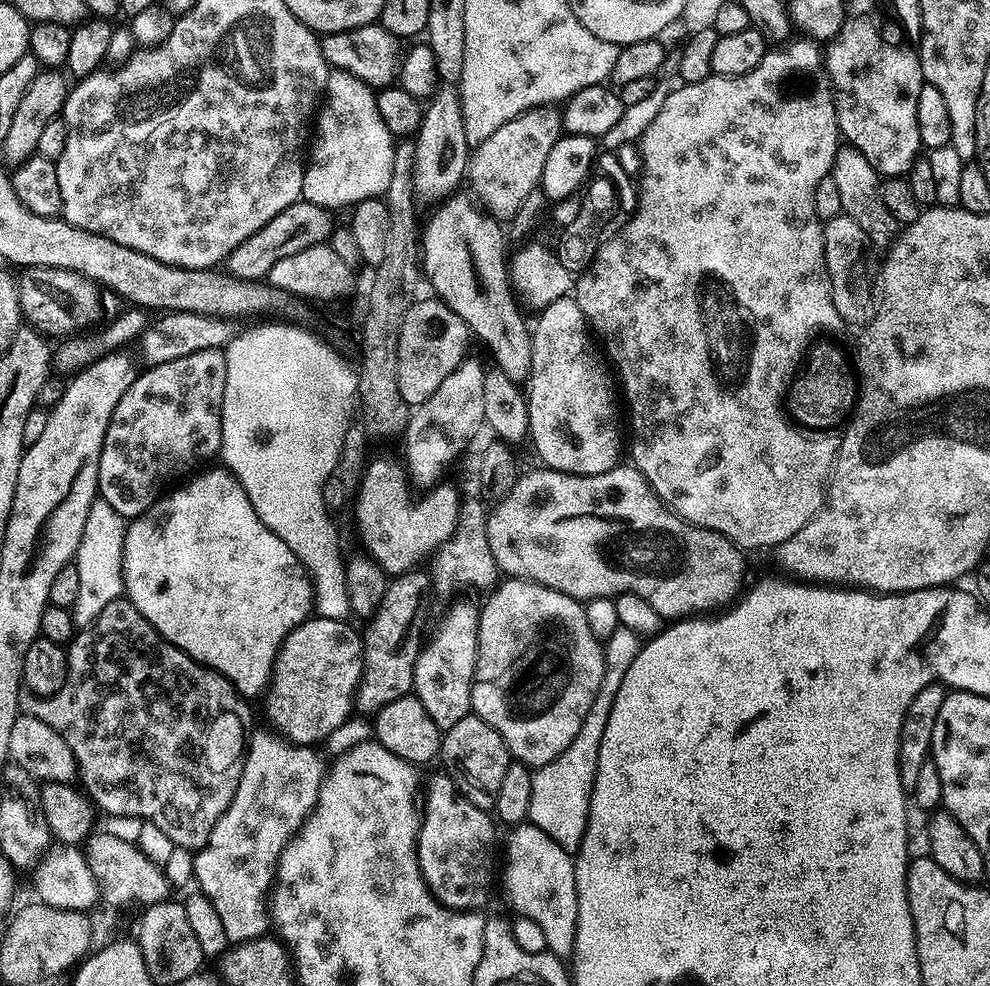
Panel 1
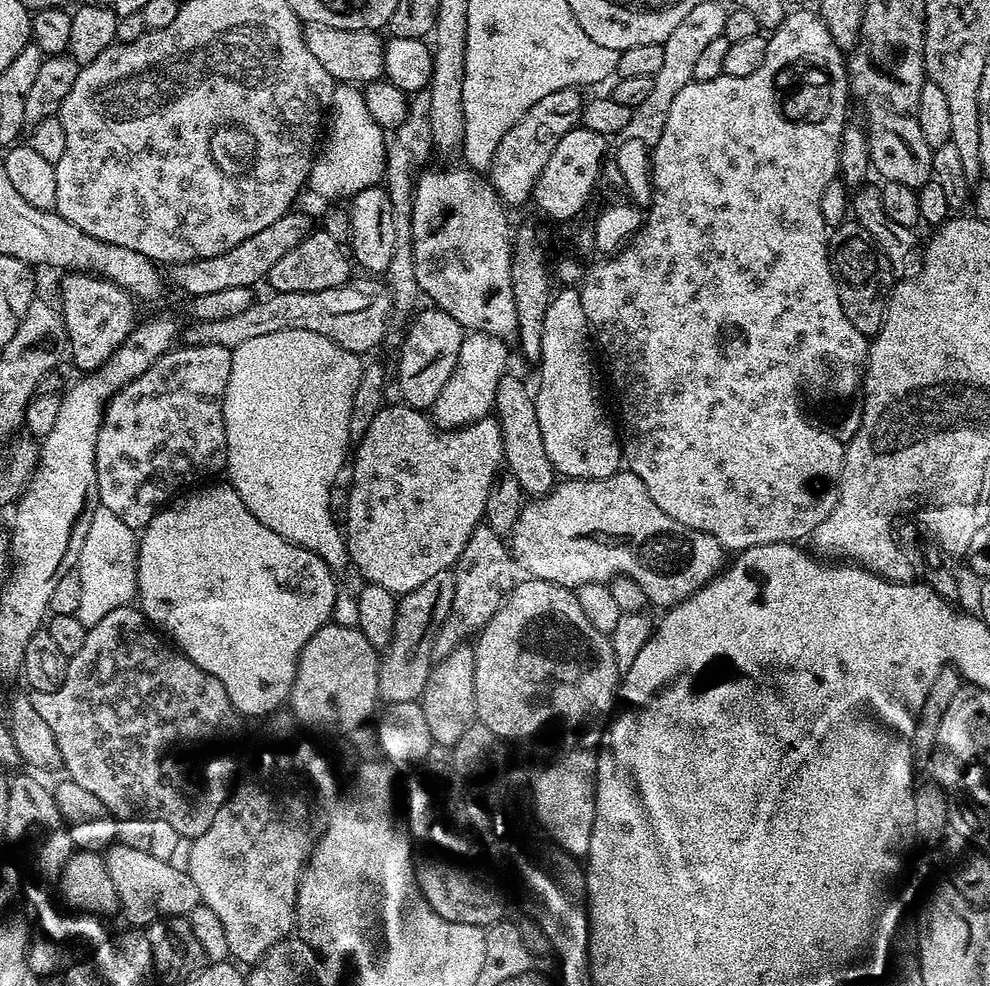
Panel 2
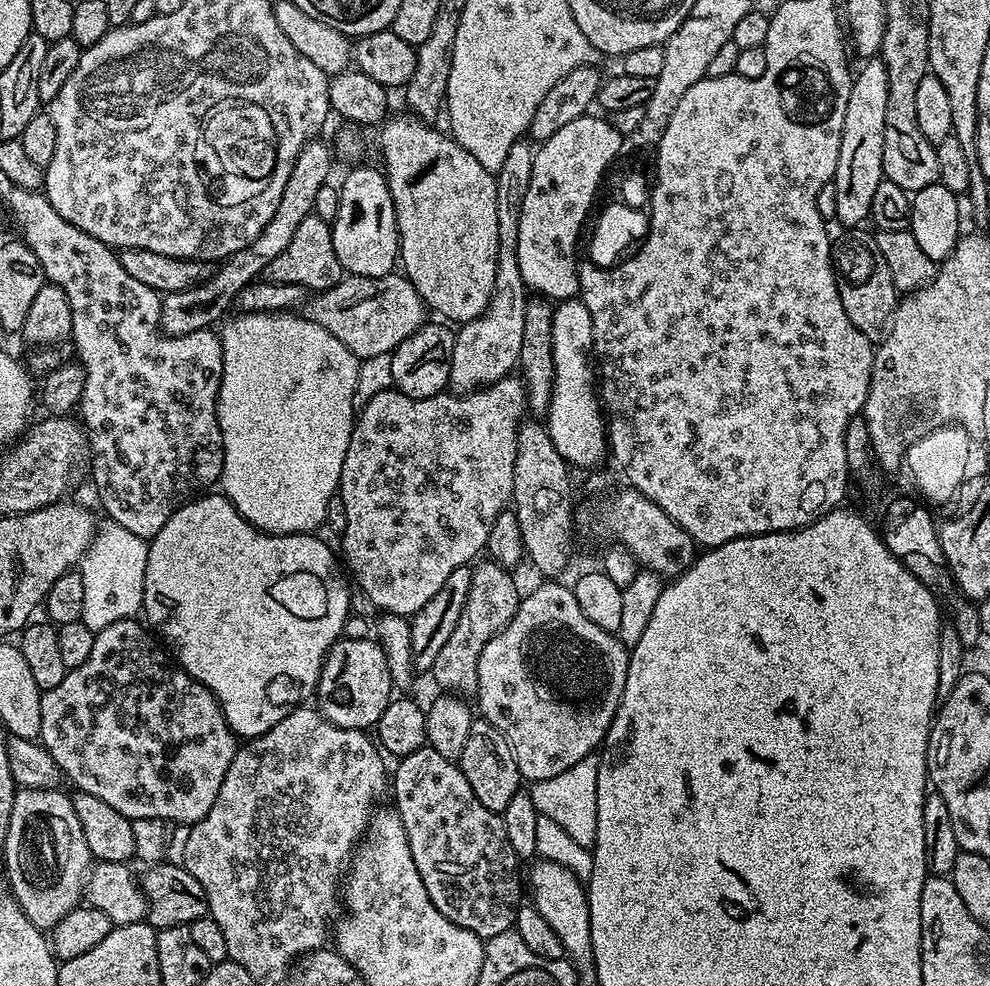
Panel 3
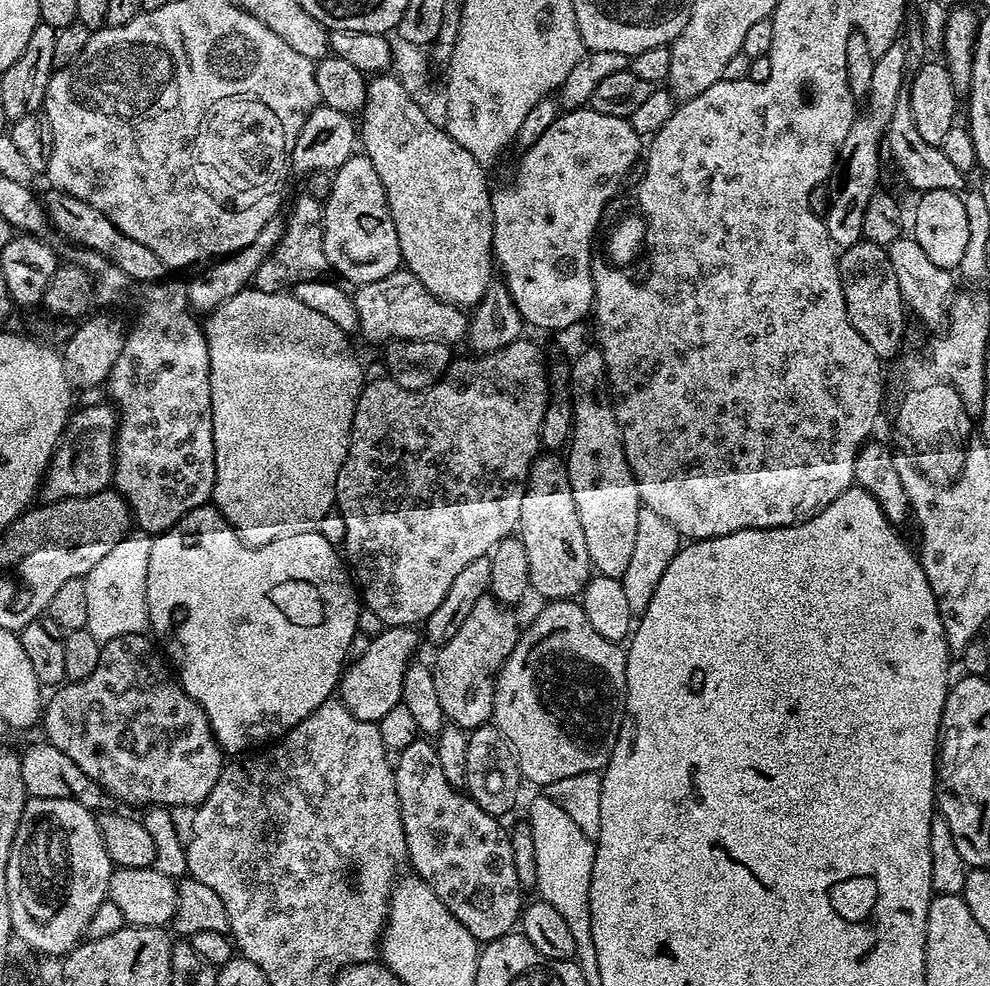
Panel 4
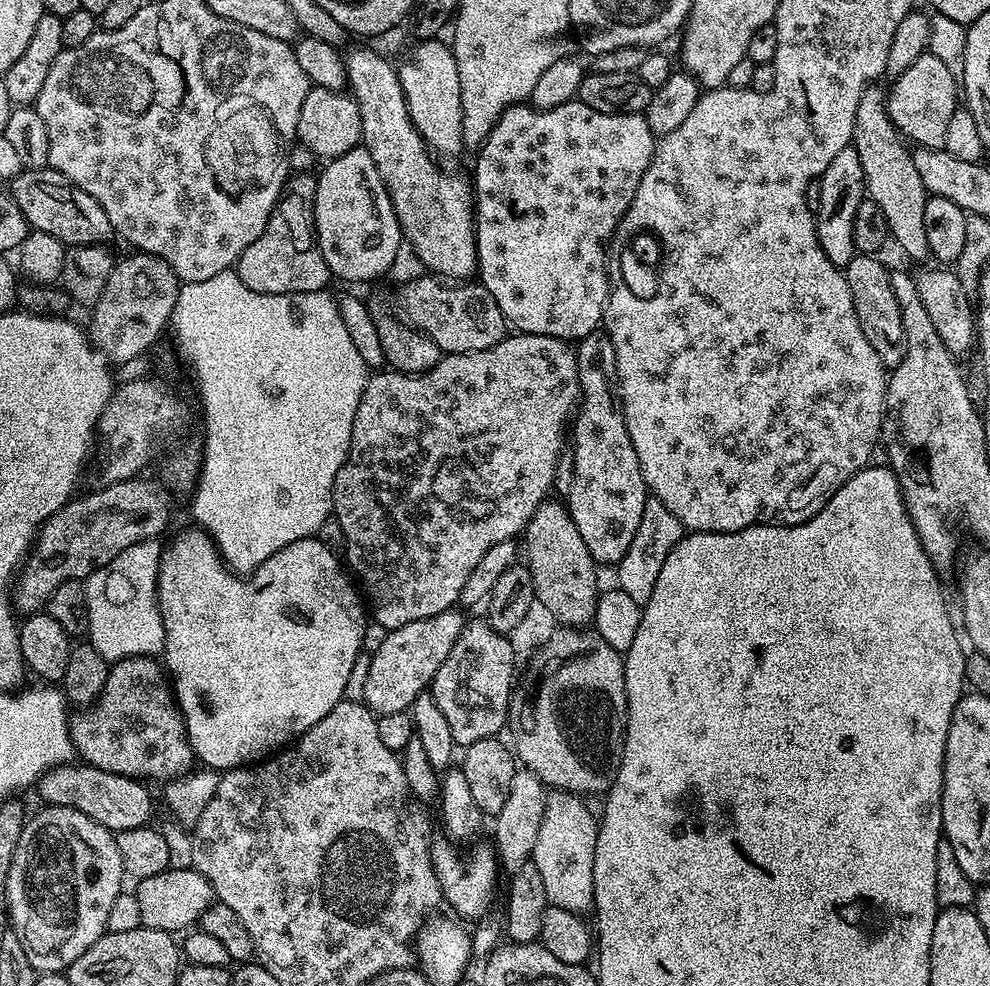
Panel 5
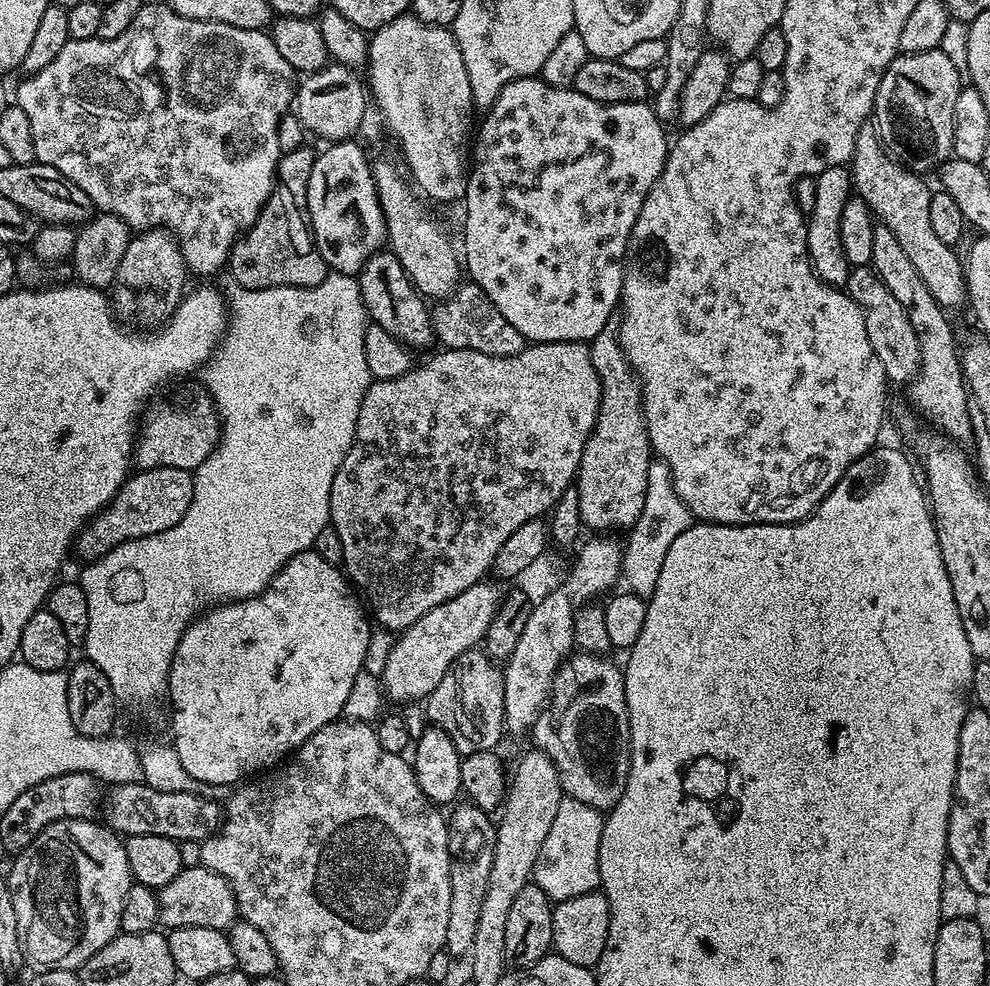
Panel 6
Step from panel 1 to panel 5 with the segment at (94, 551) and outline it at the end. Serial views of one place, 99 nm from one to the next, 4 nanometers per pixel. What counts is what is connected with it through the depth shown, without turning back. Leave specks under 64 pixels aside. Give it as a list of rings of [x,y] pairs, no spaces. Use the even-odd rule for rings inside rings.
[[[159,539],[143,540],[138,542],[132,548],[127,548],[122,556],[111,564],[102,566],[100,571],[93,572],[91,577],[84,581],[84,589],[86,590],[86,606],[92,612],[90,621],[90,642],[102,654],[102,658],[109,662],[117,660],[125,660],[134,654],[141,654],[143,656],[155,657],[157,654],[163,653],[164,650],[164,623],[162,622],[162,614],[160,613],[160,603],[156,597],[156,583],[158,582],[158,551],[161,549],[161,541]]]

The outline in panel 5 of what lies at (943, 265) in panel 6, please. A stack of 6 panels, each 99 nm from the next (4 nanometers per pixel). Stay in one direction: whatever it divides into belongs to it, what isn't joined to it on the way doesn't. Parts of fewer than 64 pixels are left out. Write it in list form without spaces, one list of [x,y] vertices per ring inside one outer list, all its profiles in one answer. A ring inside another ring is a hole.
[[[878,84],[867,85],[858,100],[852,147],[858,150],[859,161],[862,163],[865,193],[881,207],[891,239],[894,242],[896,240],[912,259],[929,259],[931,252],[925,226],[929,195],[922,185],[918,170],[915,169],[911,149],[893,126],[888,112],[887,93],[883,87],[878,87]]]

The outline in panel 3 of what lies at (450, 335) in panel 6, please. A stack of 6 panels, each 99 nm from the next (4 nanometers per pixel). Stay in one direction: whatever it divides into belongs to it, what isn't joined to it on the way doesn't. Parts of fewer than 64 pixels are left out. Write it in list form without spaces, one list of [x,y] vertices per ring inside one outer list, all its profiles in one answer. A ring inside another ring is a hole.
[[[403,274],[379,276],[378,278],[345,275],[344,279],[332,288],[315,293],[303,305],[302,312],[308,319],[318,322],[318,326],[330,330],[330,334],[334,334],[334,338],[338,338],[338,342],[342,342],[342,346],[346,346],[346,350],[353,352],[356,359],[361,362],[372,360],[375,356],[385,355],[384,357],[387,357],[395,352],[403,340],[410,338],[410,334],[420,331],[426,323],[426,317],[424,317],[424,312],[426,313],[425,302],[418,294],[418,290],[414,290],[408,277]]]

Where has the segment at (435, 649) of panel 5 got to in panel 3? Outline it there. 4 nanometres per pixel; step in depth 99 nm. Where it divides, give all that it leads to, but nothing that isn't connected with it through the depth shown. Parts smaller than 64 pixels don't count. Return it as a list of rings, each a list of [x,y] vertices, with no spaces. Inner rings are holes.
[[[348,639],[337,640],[328,651],[320,671],[314,704],[334,726],[372,730],[382,718],[382,710],[386,710],[386,706],[394,699],[386,654],[375,639]]]

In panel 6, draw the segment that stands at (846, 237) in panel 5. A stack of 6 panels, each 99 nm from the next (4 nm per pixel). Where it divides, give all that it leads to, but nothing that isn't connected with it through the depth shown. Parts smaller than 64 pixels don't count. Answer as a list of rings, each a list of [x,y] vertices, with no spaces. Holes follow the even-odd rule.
[[[847,167],[827,168],[825,172],[815,177],[816,193],[814,194],[814,210],[807,213],[806,246],[808,257],[812,263],[812,270],[824,284],[832,284],[843,289],[848,283],[850,265],[842,250],[840,237],[840,222],[842,210],[846,208],[848,197],[853,195],[853,182],[851,171]]]

